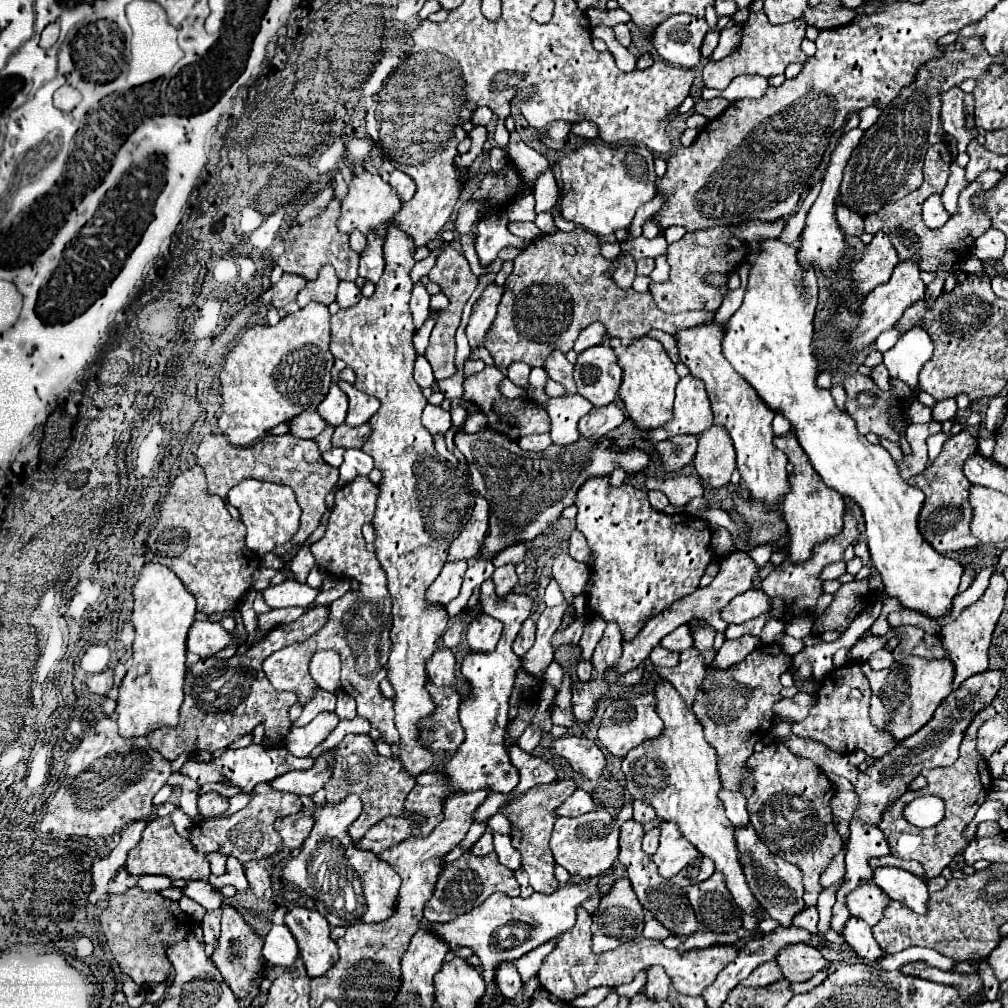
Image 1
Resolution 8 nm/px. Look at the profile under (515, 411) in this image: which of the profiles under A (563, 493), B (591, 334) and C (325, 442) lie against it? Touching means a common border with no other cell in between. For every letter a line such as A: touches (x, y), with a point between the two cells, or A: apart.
A: touches (508, 437)
B: apart
C: apart

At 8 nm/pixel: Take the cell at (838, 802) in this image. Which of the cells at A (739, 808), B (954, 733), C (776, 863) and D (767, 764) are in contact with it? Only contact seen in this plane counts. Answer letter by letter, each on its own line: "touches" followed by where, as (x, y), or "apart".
A: apart
B: touches (857, 804)
C: apart
D: touches (830, 806)

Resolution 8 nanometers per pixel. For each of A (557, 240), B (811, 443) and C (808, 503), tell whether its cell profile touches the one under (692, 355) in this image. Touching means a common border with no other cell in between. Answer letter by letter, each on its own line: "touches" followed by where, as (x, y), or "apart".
A: touches (679, 330)
B: touches (741, 374)
C: touches (780, 450)

